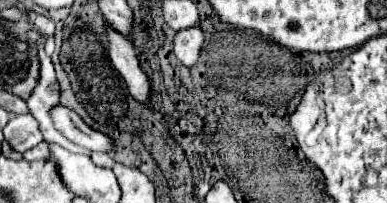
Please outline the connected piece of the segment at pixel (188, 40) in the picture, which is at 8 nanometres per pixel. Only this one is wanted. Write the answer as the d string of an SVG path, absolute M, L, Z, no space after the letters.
M192 26L188 30L180 30L174 34L174 54L184 66L192 66L198 60L202 46L202 30Z

